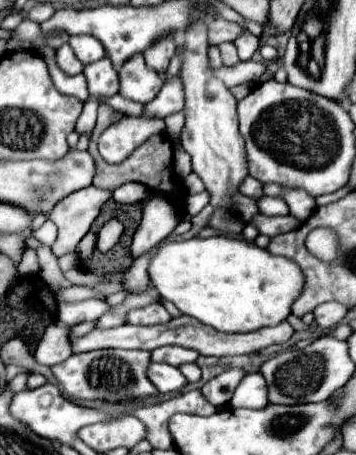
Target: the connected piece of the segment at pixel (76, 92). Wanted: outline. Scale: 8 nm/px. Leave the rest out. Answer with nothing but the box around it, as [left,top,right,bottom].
[37,47,89,101]

